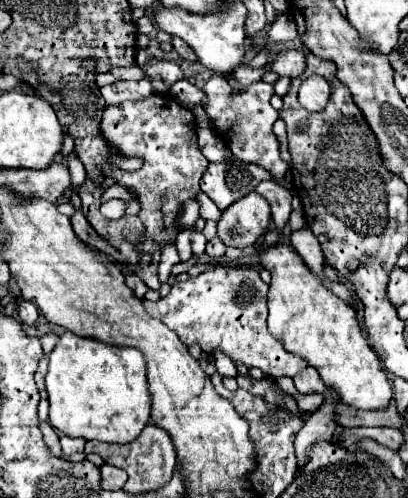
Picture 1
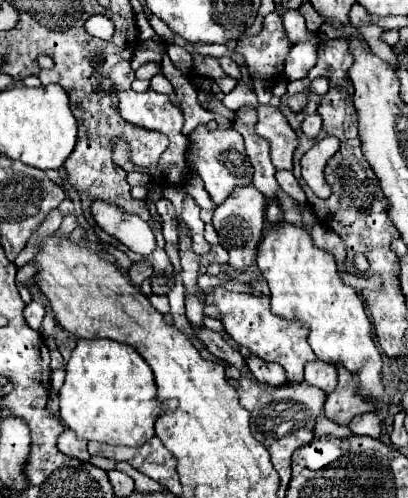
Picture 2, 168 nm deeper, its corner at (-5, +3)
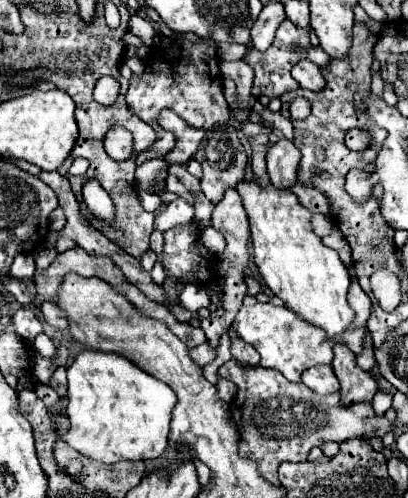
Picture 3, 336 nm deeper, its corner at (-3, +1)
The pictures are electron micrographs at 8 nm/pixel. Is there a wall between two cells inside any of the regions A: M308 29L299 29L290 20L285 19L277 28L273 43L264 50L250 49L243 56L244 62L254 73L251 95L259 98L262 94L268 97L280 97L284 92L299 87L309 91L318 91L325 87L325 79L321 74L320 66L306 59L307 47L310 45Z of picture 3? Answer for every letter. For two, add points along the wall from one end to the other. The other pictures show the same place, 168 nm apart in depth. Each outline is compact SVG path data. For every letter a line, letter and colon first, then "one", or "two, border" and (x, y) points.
A: two, border (305, 59), (300, 58), (290, 69), (290, 74), (300, 86)

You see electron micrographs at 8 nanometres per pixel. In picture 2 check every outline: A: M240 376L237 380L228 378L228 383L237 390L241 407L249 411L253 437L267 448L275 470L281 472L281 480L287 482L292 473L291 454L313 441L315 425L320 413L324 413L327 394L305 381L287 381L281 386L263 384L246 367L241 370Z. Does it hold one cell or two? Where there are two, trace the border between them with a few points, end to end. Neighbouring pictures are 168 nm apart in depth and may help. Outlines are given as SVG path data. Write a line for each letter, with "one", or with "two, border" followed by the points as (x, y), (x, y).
A: one

